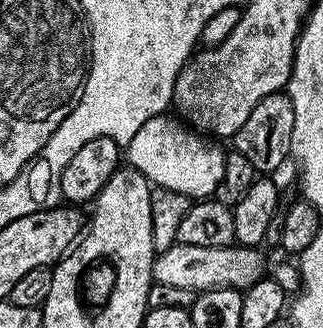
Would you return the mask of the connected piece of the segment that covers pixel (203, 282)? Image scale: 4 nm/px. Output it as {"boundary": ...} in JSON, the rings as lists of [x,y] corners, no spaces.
{"boundary":[[[175,243],[169,249],[158,252],[151,269],[151,278],[161,285],[173,285],[177,289],[189,289],[196,293],[232,287],[235,291],[246,291],[248,287],[264,278],[262,250],[254,247],[202,247]]]}

